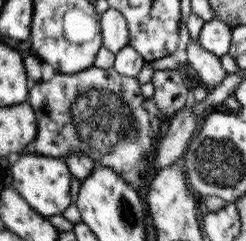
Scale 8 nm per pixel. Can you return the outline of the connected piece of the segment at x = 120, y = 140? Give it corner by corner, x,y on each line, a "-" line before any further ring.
94,66
74,74
54,74
48,82
40,82
28,90
28,104
36,116
36,136
22,149
24,154
64,160
67,154
82,153
94,163
110,167
137,192
145,190
154,172
151,158
155,157
155,146
163,132
165,119
151,98
144,100
140,96
136,77
118,74
112,67
100,69

